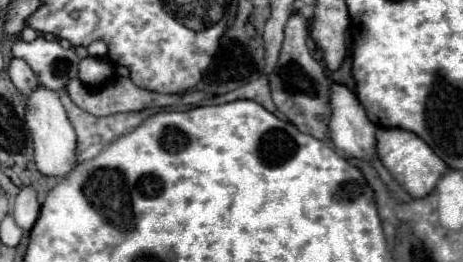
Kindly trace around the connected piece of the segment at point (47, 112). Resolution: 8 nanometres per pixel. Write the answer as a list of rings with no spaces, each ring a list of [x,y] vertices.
[[[37,88],[27,98],[27,116],[25,116],[27,128],[33,136],[35,146],[35,166],[43,176],[67,176],[77,164],[77,134],[73,132],[73,126],[69,124],[69,118],[59,102],[59,94],[47,88]]]

